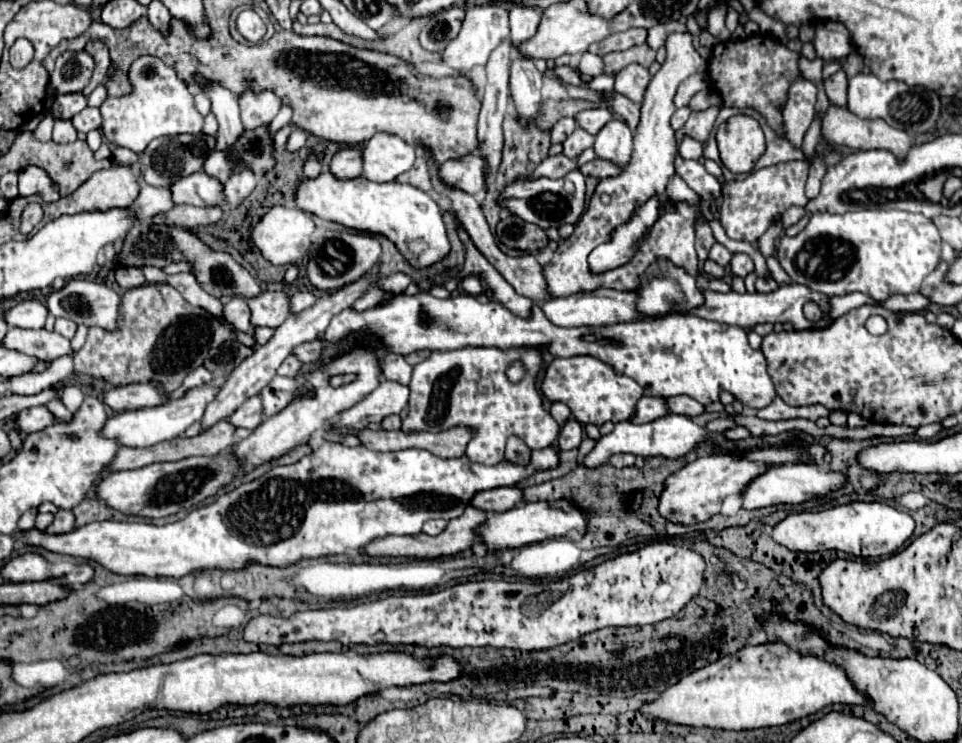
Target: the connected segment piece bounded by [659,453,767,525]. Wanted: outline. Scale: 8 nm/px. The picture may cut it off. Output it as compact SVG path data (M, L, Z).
M709 455L699 457L693 463L687 463L683 469L675 471L671 477L667 477L663 493L659 497L659 513L671 523L677 525L695 525L711 519L719 513L721 501L727 495L741 493L749 481L753 481L757 475L761 475L767 469L767 465L753 463L741 455Z

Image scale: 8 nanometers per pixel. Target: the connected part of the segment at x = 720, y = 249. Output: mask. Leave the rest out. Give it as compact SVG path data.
M715 243L713 247L711 247L711 251L709 251L709 259L713 259L715 263L719 263L721 267L725 267L725 265L729 265L729 261L731 261L731 253L727 251L727 247L723 247L721 243Z

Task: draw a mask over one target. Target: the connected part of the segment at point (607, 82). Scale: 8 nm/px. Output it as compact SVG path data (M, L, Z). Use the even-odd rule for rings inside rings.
M601 75L601 77L595 77L593 81L587 83L587 87L595 89L595 91L611 91L611 89L613 89L613 75Z

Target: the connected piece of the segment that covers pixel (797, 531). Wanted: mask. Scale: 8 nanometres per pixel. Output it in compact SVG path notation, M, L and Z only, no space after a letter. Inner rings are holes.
M853 501L847 505L837 505L825 511L817 513L793 513L787 515L783 521L779 521L773 527L771 537L791 549L791 551L845 551L849 555L857 557L881 557L881 555L891 555L897 551L911 535L915 529L915 521L909 513L897 511L895 507L887 503L863 503L863 501Z

